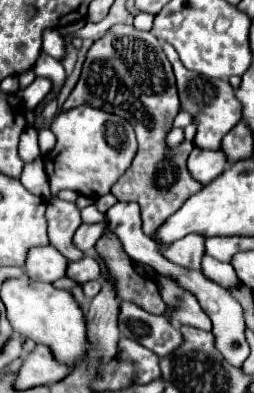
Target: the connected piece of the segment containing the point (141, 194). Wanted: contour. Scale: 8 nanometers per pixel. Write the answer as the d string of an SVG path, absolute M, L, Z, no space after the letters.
M132 25L110 27L106 35L94 41L88 49L82 75L66 99L64 109L78 105L104 109L118 117L126 117L126 121L132 123L138 139L138 151L130 169L112 187L112 193L118 201L136 201L140 205L142 229L152 237L166 217L180 209L190 195L202 189L202 185L196 183L186 169L192 143L182 143L182 151L164 147L164 137L170 131L172 119L180 111L180 101L172 65L166 59L158 39L152 33L136 31Z

